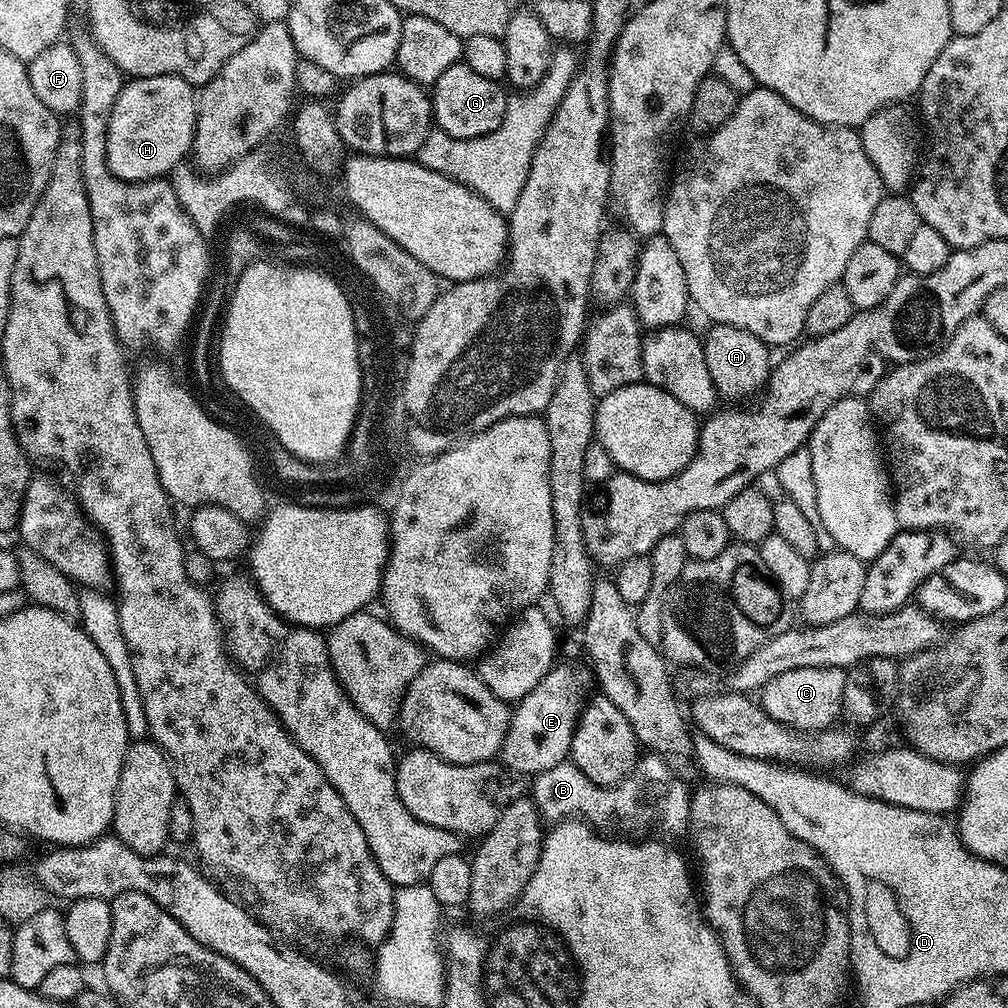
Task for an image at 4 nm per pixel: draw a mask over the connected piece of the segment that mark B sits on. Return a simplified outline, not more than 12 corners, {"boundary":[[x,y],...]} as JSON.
{"boundary":[[659,755],[612,787],[574,763],[531,777],[541,817],[686,828],[686,792]]}

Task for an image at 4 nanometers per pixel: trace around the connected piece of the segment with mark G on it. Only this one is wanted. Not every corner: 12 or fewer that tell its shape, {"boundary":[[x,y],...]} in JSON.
{"boundary":[[463,62],[430,88],[435,127],[498,130],[509,93]]}

